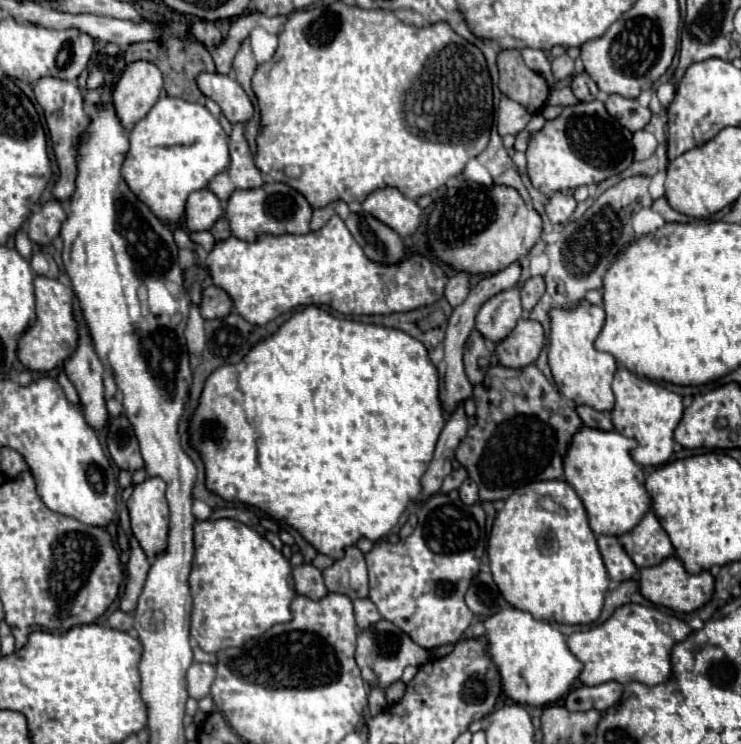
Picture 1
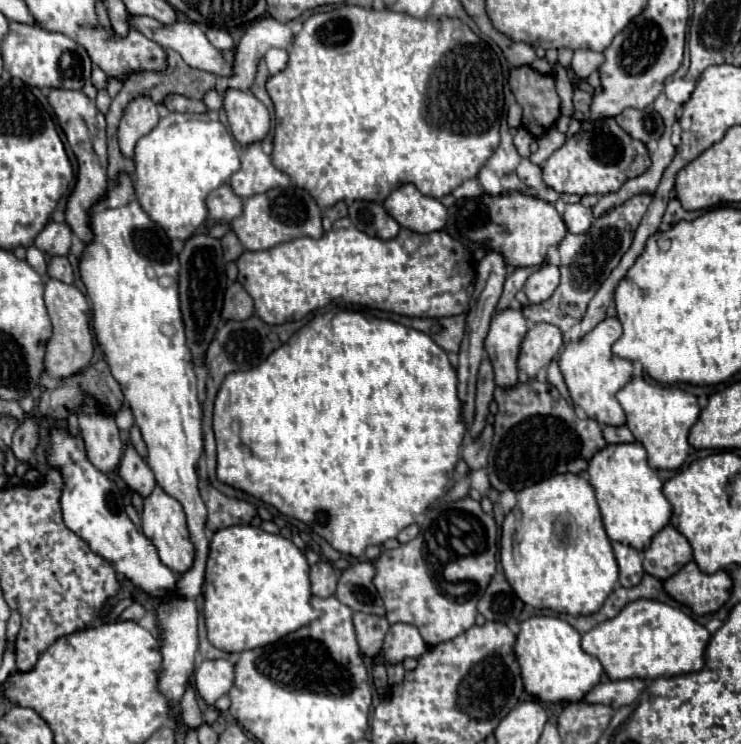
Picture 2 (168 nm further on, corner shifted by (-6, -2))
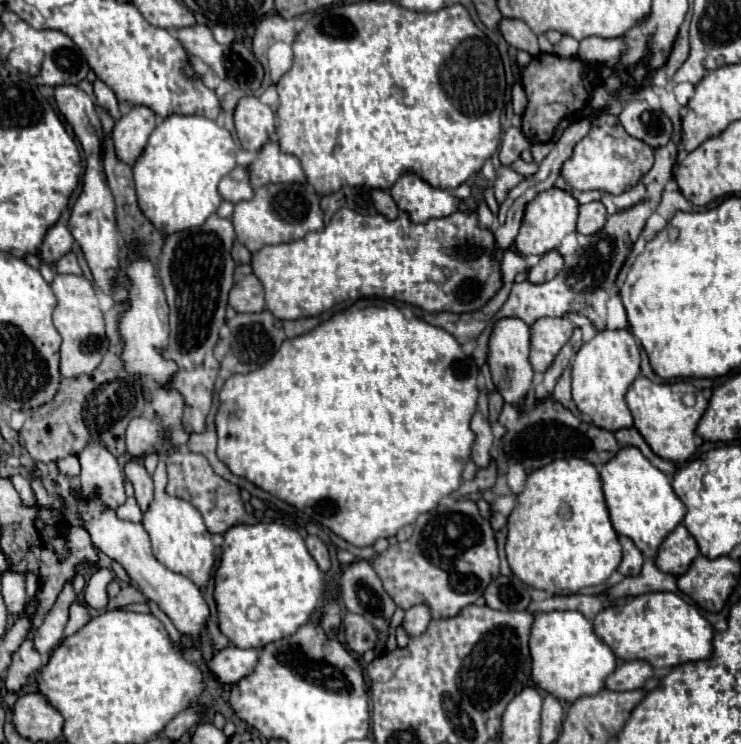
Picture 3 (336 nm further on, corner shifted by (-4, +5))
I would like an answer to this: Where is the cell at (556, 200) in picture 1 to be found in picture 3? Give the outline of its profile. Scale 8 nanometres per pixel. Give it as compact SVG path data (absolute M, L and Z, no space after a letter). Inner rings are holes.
M601 202L581 204L579 218L577 218L577 232L579 234L595 234L603 228L605 220L607 220L607 212Z

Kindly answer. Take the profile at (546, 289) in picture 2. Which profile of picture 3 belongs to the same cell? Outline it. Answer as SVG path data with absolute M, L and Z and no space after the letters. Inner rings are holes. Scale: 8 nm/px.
M551 250L547 254L541 256L539 264L535 264L533 268L529 268L529 274L527 274L527 280L531 284L543 284L547 280L553 280L563 268L563 258L559 252Z

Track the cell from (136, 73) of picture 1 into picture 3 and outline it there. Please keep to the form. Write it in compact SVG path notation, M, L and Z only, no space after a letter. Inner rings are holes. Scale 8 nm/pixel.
M131 106L127 114L123 114L113 128L113 142L115 142L115 152L117 156L133 164L137 156L143 152L149 132L155 128L157 116L151 108L147 106Z

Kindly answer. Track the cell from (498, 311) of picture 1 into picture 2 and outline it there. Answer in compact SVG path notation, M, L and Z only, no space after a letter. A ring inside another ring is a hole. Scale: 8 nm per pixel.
M509 307L493 315L489 333L485 337L485 351L491 359L497 387L505 389L519 383L517 357L525 333L527 321L523 319L523 313L519 309Z

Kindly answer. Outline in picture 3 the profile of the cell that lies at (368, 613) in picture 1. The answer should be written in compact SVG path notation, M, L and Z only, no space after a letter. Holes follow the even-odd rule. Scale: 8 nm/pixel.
M347 612L343 618L345 624L345 640L347 646L357 652L363 654L367 650L371 650L377 642L377 628L373 628L373 624L369 624L363 616L357 616L353 612Z

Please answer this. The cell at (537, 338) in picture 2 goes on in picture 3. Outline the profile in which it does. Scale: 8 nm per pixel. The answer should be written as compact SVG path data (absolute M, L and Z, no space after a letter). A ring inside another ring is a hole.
M541 318L531 326L529 362L535 372L545 372L557 352L567 344L573 326L567 318Z

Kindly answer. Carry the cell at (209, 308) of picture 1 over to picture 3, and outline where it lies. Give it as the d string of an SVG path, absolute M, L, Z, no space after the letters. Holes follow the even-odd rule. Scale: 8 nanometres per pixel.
M253 274L239 278L229 292L229 306L235 312L261 312L265 308L261 282Z

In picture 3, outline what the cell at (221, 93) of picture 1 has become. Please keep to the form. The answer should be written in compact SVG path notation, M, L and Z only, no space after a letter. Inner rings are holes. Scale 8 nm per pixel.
M245 96L235 106L235 130L245 150L257 152L275 130L275 114L255 96Z

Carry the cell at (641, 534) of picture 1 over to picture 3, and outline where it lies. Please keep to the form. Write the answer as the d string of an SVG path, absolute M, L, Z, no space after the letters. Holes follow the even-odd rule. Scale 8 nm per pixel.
M679 524L661 542L657 556L655 556L655 564L661 572L681 576L683 572L687 572L687 568L691 566L691 562L697 554L699 554L699 548L697 548L695 538L687 532L687 528L683 524Z

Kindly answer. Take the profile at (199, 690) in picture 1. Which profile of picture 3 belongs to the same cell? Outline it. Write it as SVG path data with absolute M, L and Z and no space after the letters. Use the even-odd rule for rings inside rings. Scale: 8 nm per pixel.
M227 646L219 650L209 662L207 668L215 674L221 684L233 684L253 672L257 664L257 650L243 650L237 646Z

